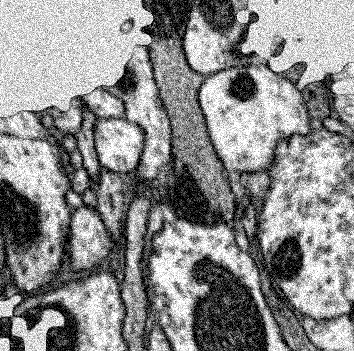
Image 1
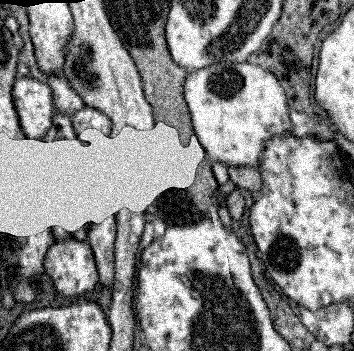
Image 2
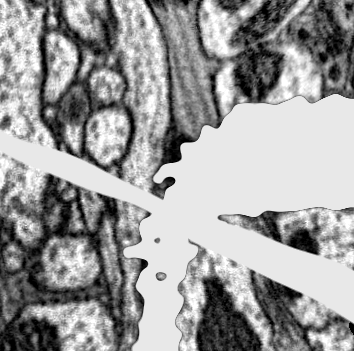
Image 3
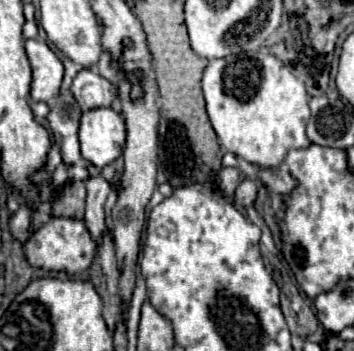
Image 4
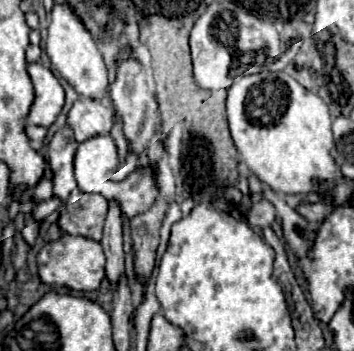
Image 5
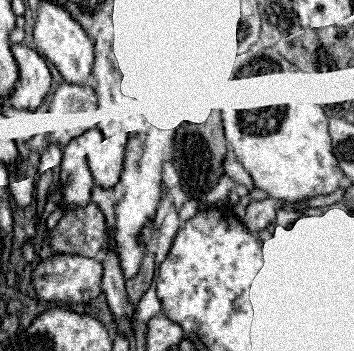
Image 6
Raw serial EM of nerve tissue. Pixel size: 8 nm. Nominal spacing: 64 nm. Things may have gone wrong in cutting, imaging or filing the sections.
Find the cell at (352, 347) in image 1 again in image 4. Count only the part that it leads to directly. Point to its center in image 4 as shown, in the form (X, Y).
(342, 309)

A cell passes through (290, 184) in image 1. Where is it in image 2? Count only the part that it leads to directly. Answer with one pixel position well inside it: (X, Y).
(316, 233)

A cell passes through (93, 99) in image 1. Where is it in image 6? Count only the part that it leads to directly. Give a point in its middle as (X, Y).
(72, 105)

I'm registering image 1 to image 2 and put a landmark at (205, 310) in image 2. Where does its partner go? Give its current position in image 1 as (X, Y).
(212, 300)

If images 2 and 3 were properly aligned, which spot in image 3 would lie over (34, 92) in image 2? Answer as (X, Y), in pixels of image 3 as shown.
(62, 46)

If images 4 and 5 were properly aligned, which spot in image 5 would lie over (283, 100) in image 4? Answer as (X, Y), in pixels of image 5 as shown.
(306, 123)

